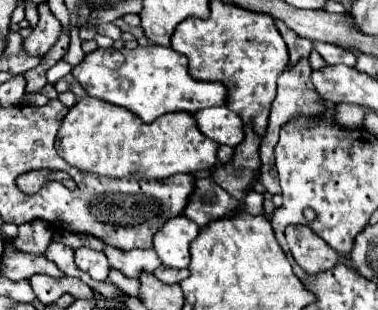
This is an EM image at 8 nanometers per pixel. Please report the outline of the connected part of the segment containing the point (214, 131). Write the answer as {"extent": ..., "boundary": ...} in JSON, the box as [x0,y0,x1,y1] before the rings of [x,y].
{"extent":[195,106,243,146],"boundary":[[[227,106],[203,108],[195,114],[199,130],[217,144],[237,146],[243,140],[243,122]]]}

